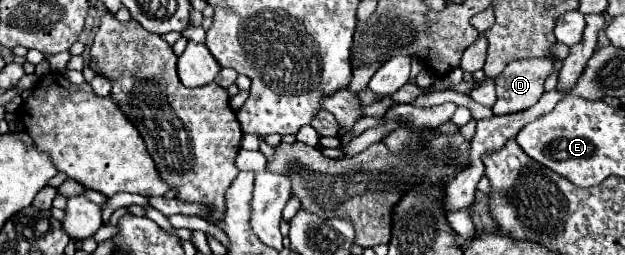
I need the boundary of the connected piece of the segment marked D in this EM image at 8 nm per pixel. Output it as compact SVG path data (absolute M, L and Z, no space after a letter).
M554 57L538 59L516 59L496 77L498 101L494 115L518 113L532 107L542 97L542 83L554 73Z

